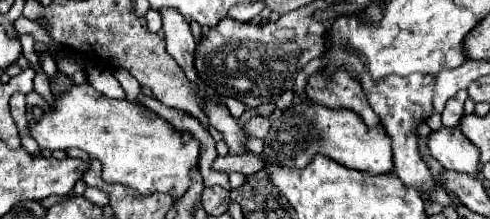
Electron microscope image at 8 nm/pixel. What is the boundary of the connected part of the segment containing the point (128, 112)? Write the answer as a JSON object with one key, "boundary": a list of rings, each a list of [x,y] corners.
{"boundary":[[[90,83],[72,85],[64,93],[54,93],[54,105],[46,107],[40,119],[34,119],[32,123],[28,123],[28,129],[30,129],[30,135],[36,139],[36,143],[40,145],[40,149],[50,149],[50,151],[64,149],[66,151],[70,147],[78,147],[102,163],[102,179],[104,181],[132,187],[142,195],[160,191],[160,193],[172,195],[174,199],[180,199],[186,193],[186,189],[190,187],[188,171],[192,167],[196,167],[196,163],[198,163],[198,145],[200,143],[196,139],[192,139],[190,143],[184,145],[180,139],[180,133],[172,133],[166,119],[158,117],[156,113],[152,113],[148,109],[140,109],[140,107],[128,103],[126,99],[120,101],[120,99],[104,97]]]}

